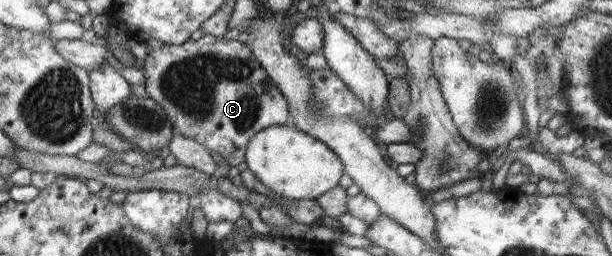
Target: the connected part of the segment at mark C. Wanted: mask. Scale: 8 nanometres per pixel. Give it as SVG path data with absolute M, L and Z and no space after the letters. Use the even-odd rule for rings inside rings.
M205 34L198 40L188 38L180 45L163 44L160 48L149 49L139 67L144 72L146 95L164 109L173 129L205 145L213 155L222 155L229 167L243 167L248 142L255 133L288 121L287 99L262 69L251 49L240 39Z

